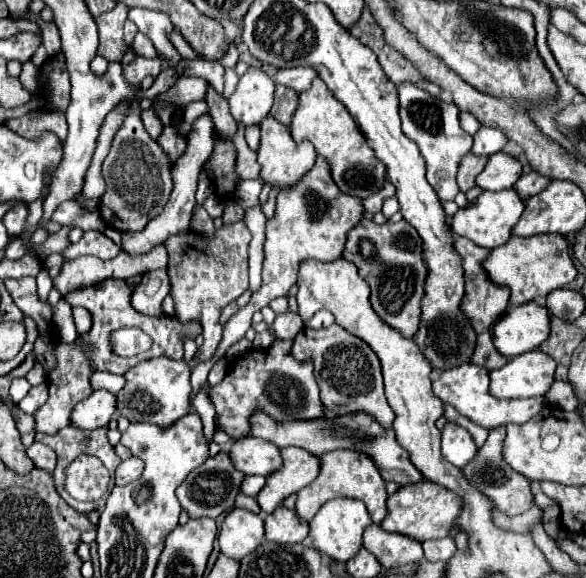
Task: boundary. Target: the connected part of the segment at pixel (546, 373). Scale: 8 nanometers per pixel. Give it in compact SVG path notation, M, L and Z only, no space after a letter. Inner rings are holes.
M542 350L512 358L506 366L490 372L490 392L496 398L544 396L554 382L556 362Z

